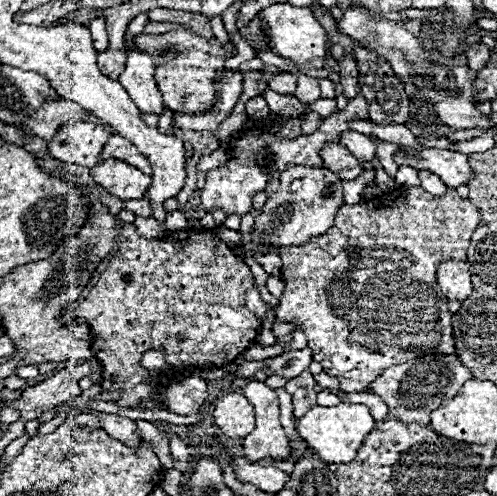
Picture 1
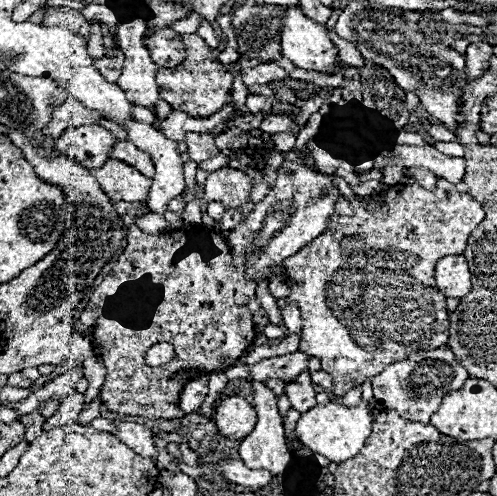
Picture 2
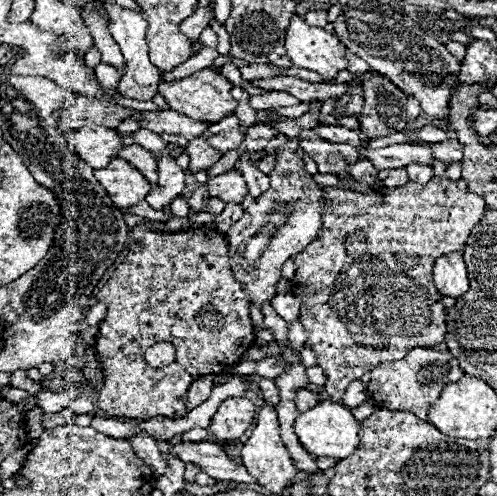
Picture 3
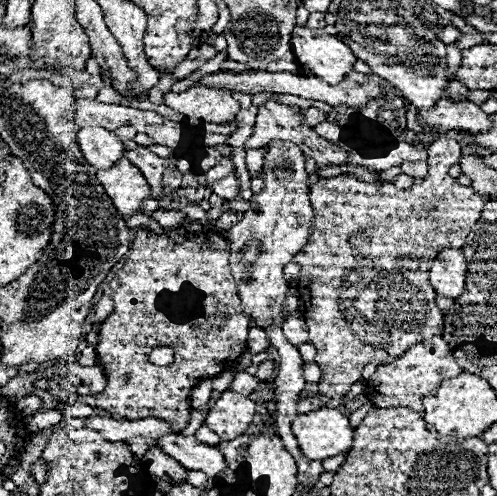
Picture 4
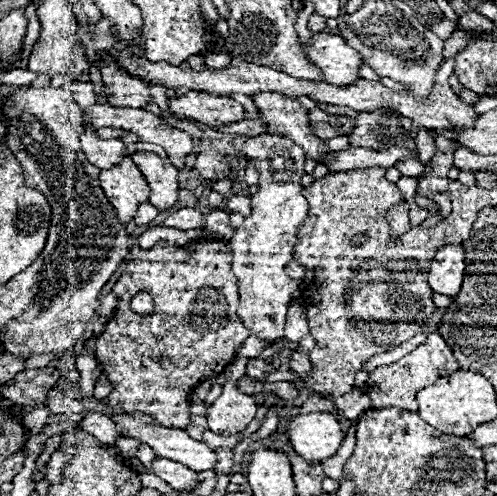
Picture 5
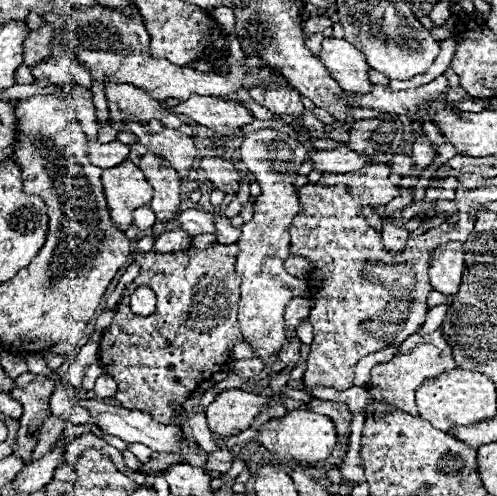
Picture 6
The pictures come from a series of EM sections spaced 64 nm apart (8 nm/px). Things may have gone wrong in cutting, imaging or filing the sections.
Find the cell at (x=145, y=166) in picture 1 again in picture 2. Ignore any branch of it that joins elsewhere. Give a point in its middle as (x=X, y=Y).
(x=126, y=151)

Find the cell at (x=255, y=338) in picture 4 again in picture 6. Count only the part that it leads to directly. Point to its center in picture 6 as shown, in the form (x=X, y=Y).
(x=243, y=351)

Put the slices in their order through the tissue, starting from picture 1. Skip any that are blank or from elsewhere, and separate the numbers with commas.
1, 2, 3, 4, 5, 6

